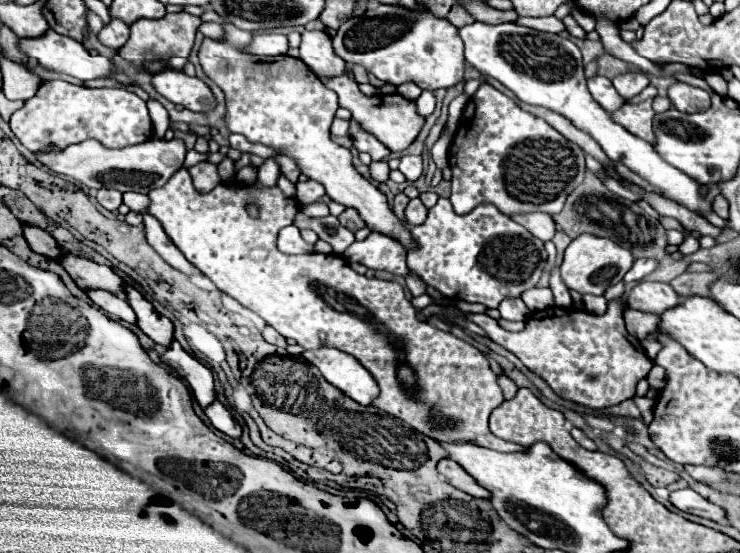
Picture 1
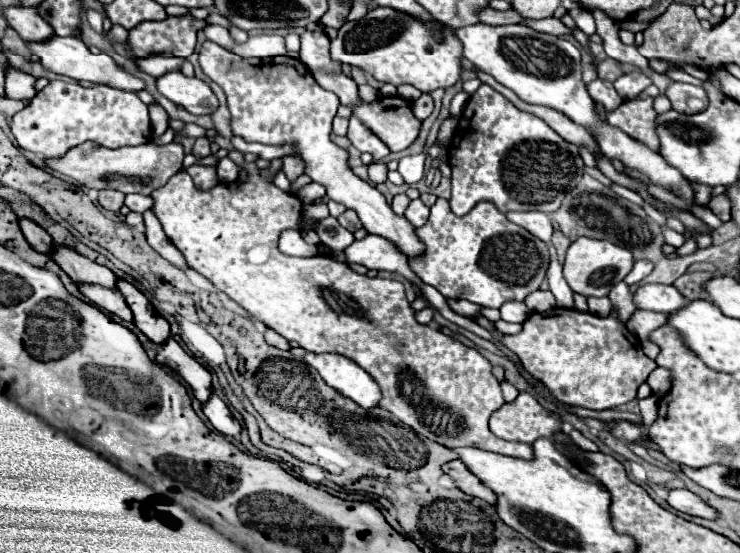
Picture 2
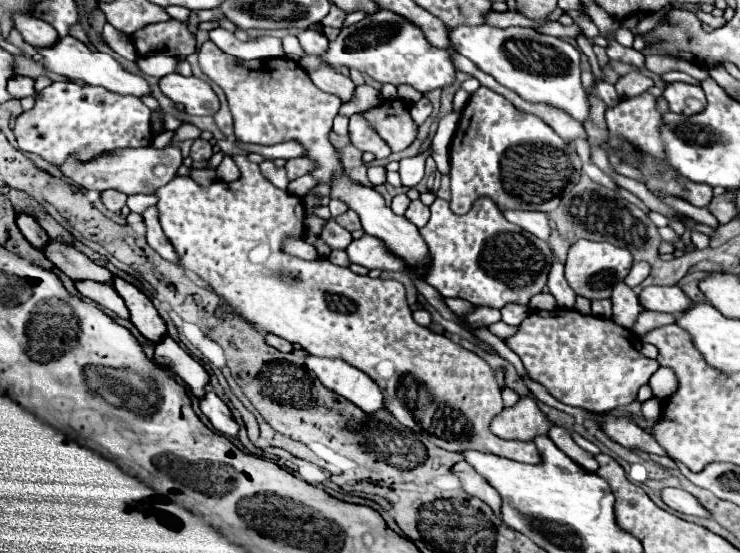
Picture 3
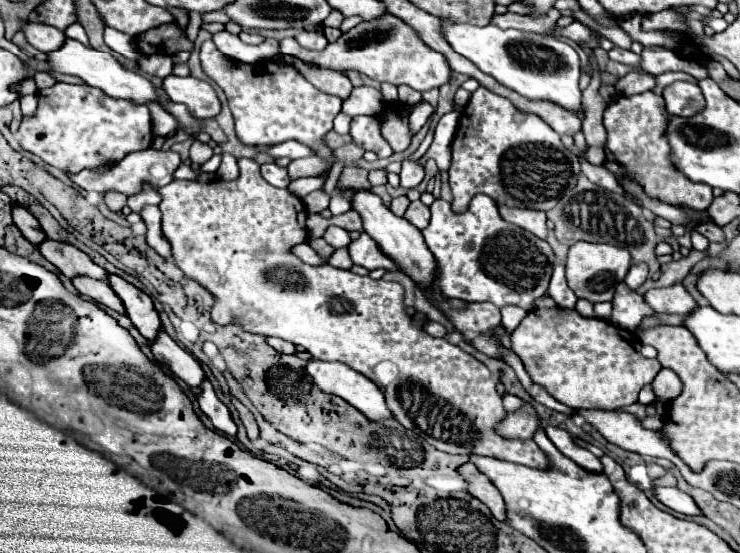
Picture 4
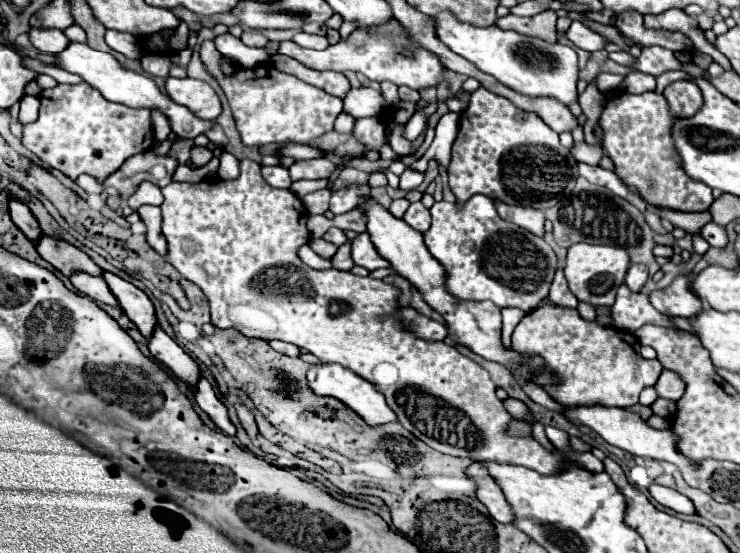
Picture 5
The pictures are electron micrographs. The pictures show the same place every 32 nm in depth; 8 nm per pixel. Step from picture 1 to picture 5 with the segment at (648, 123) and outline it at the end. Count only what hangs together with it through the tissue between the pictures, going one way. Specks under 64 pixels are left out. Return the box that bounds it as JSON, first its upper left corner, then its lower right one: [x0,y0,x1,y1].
[600,92,714,212]

